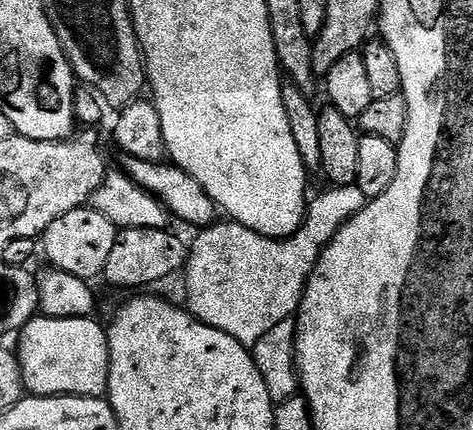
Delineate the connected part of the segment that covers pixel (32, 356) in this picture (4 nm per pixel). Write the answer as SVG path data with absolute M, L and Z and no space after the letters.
M36 317L29 320L18 332L19 347L19 368L23 374L23 386L32 395L94 395L103 397L107 394L107 378L109 377L109 345L107 344L107 332L104 324L99 324L95 317Z

